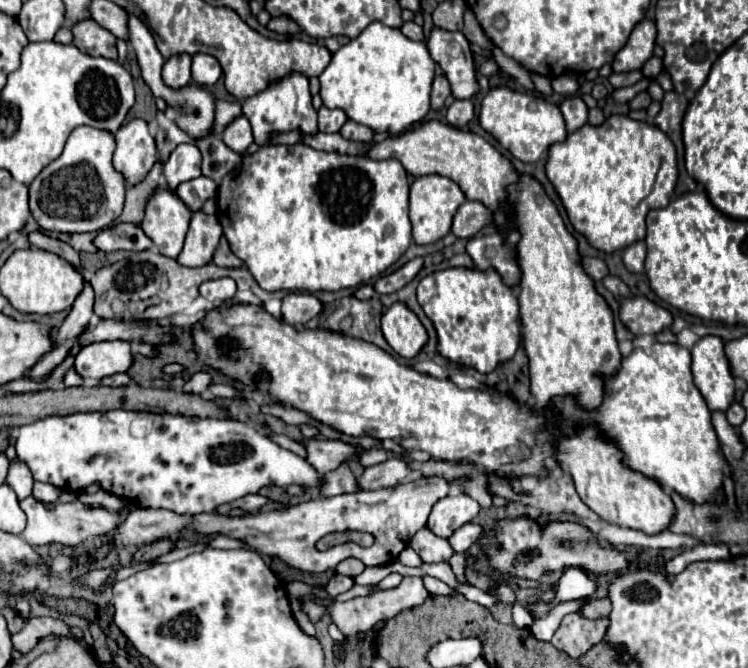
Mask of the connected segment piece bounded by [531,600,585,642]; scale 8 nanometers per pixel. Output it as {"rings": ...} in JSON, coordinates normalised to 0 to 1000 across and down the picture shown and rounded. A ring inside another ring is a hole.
{"rings":[[[763,898],[763,901],[753,901],[747,907],[742,907],[731,925],[726,928],[715,928],[715,934],[710,937],[710,949],[718,955],[718,958],[726,958],[726,961],[734,961],[737,952],[742,949],[742,940],[747,937],[750,925],[761,916],[774,916],[779,910],[782,898]]]}

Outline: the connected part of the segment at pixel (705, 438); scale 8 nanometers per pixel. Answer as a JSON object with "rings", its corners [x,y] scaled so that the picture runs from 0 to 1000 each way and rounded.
{"rings":[[[876,512],[868,524],[849,521],[844,533],[833,536],[830,554],[809,569],[809,599],[798,617],[777,617],[766,599],[745,596],[742,611],[750,617],[753,647],[763,647],[771,632],[795,632],[814,656],[825,659],[836,677],[836,692],[868,716],[876,716],[886,731],[897,731],[924,751],[953,749],[959,731],[967,725],[967,686],[959,680],[961,659],[953,647],[951,614],[945,611],[937,587],[932,584],[924,560],[924,527],[908,515]]]}

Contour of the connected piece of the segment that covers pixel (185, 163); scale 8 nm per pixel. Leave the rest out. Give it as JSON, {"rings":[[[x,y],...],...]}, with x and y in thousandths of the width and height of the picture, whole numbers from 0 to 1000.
{"rings":[[[239,216],[218,249],[218,260],[229,284],[242,272],[269,263],[269,228],[261,216]]]}

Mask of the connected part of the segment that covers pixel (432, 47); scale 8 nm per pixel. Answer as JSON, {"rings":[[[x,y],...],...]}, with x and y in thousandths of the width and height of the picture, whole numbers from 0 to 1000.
{"rings":[[[582,39],[568,66],[576,87],[592,102],[608,147],[619,150],[640,138],[632,81],[616,48],[600,48]]]}

